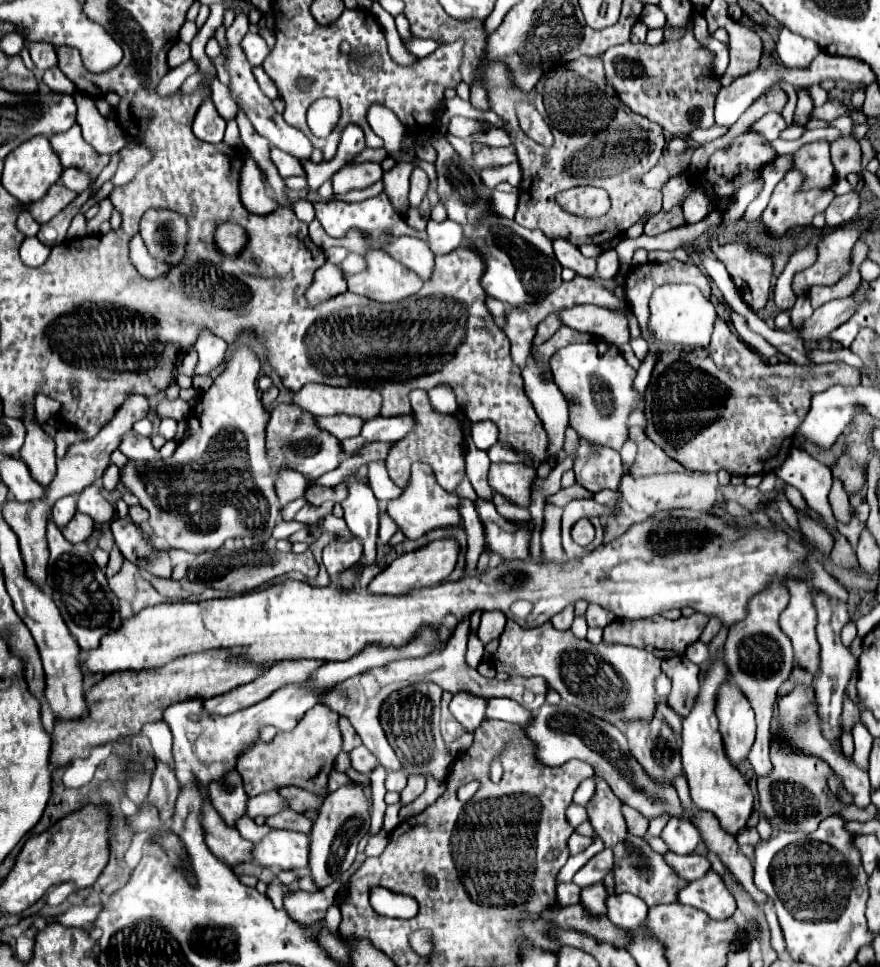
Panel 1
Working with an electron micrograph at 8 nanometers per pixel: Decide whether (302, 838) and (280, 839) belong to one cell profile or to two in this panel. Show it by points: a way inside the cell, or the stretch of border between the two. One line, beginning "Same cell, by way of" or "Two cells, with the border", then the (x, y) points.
Same cell, by way of (291, 837)

